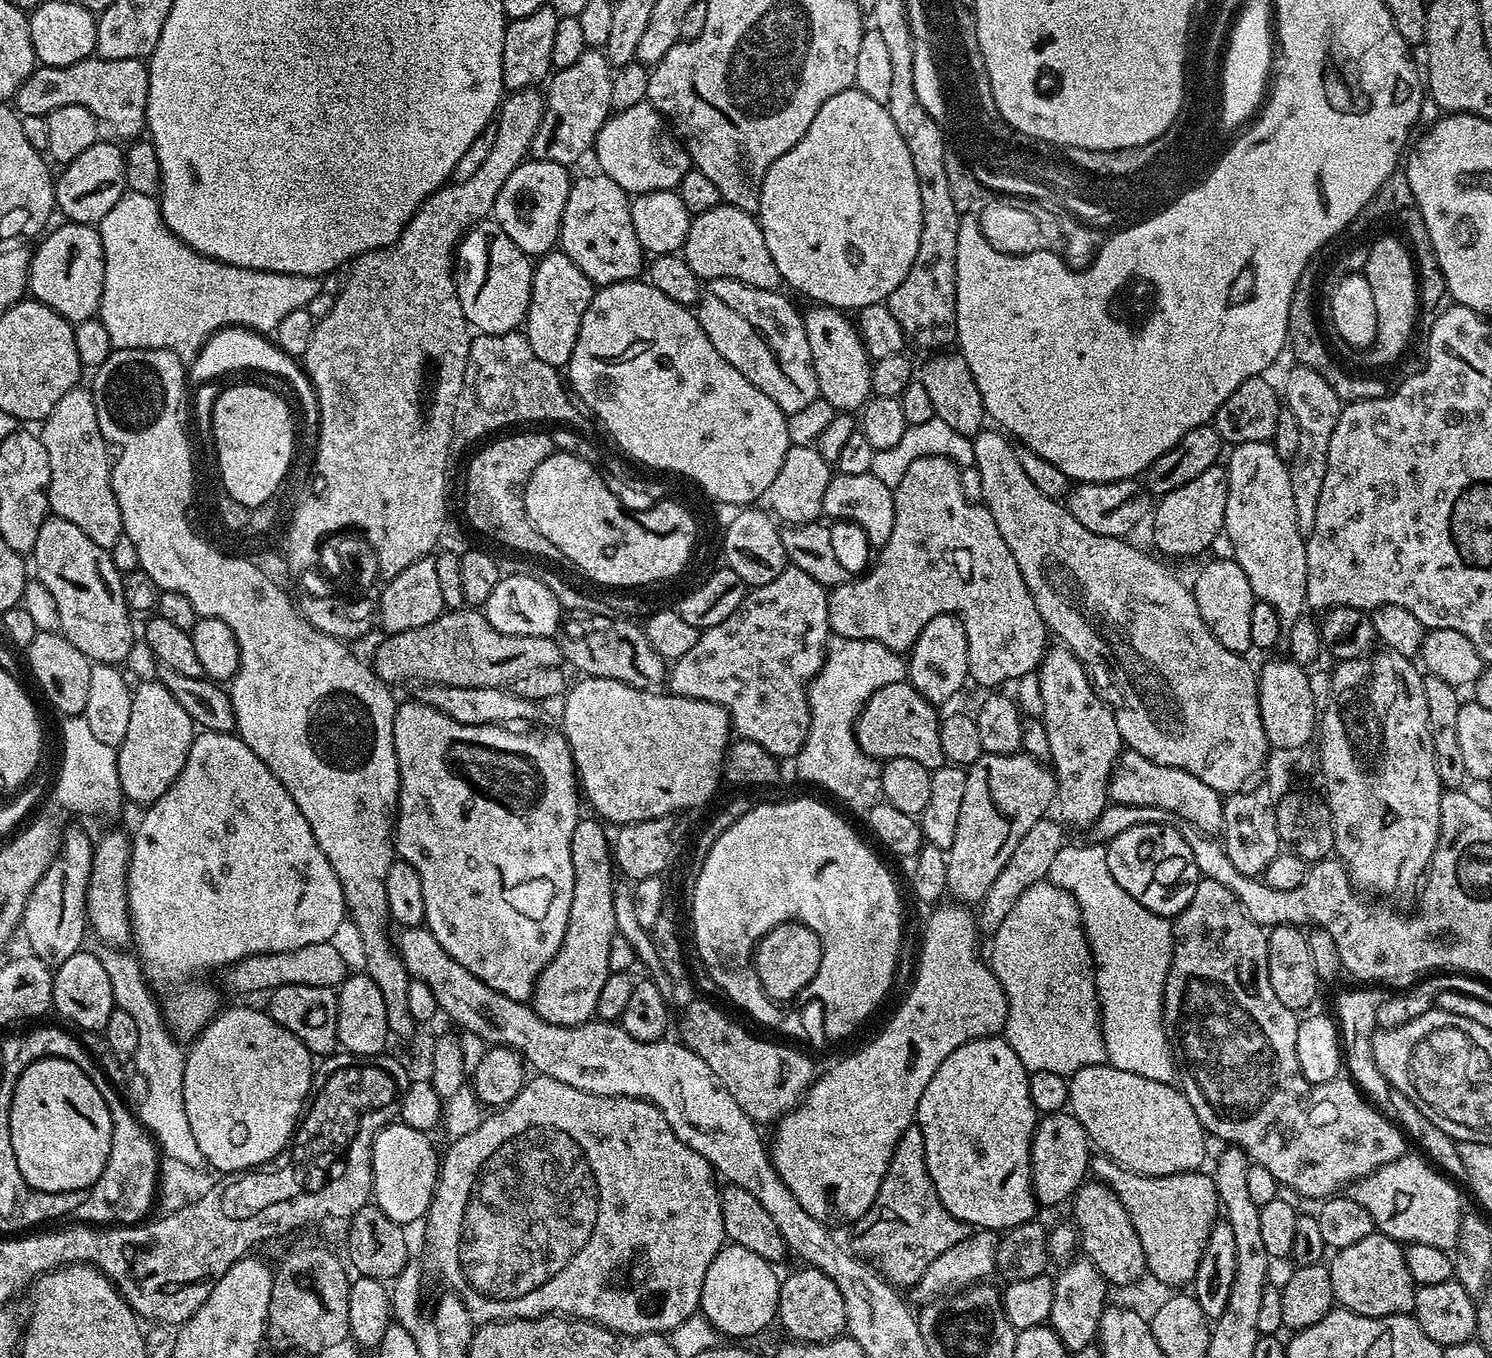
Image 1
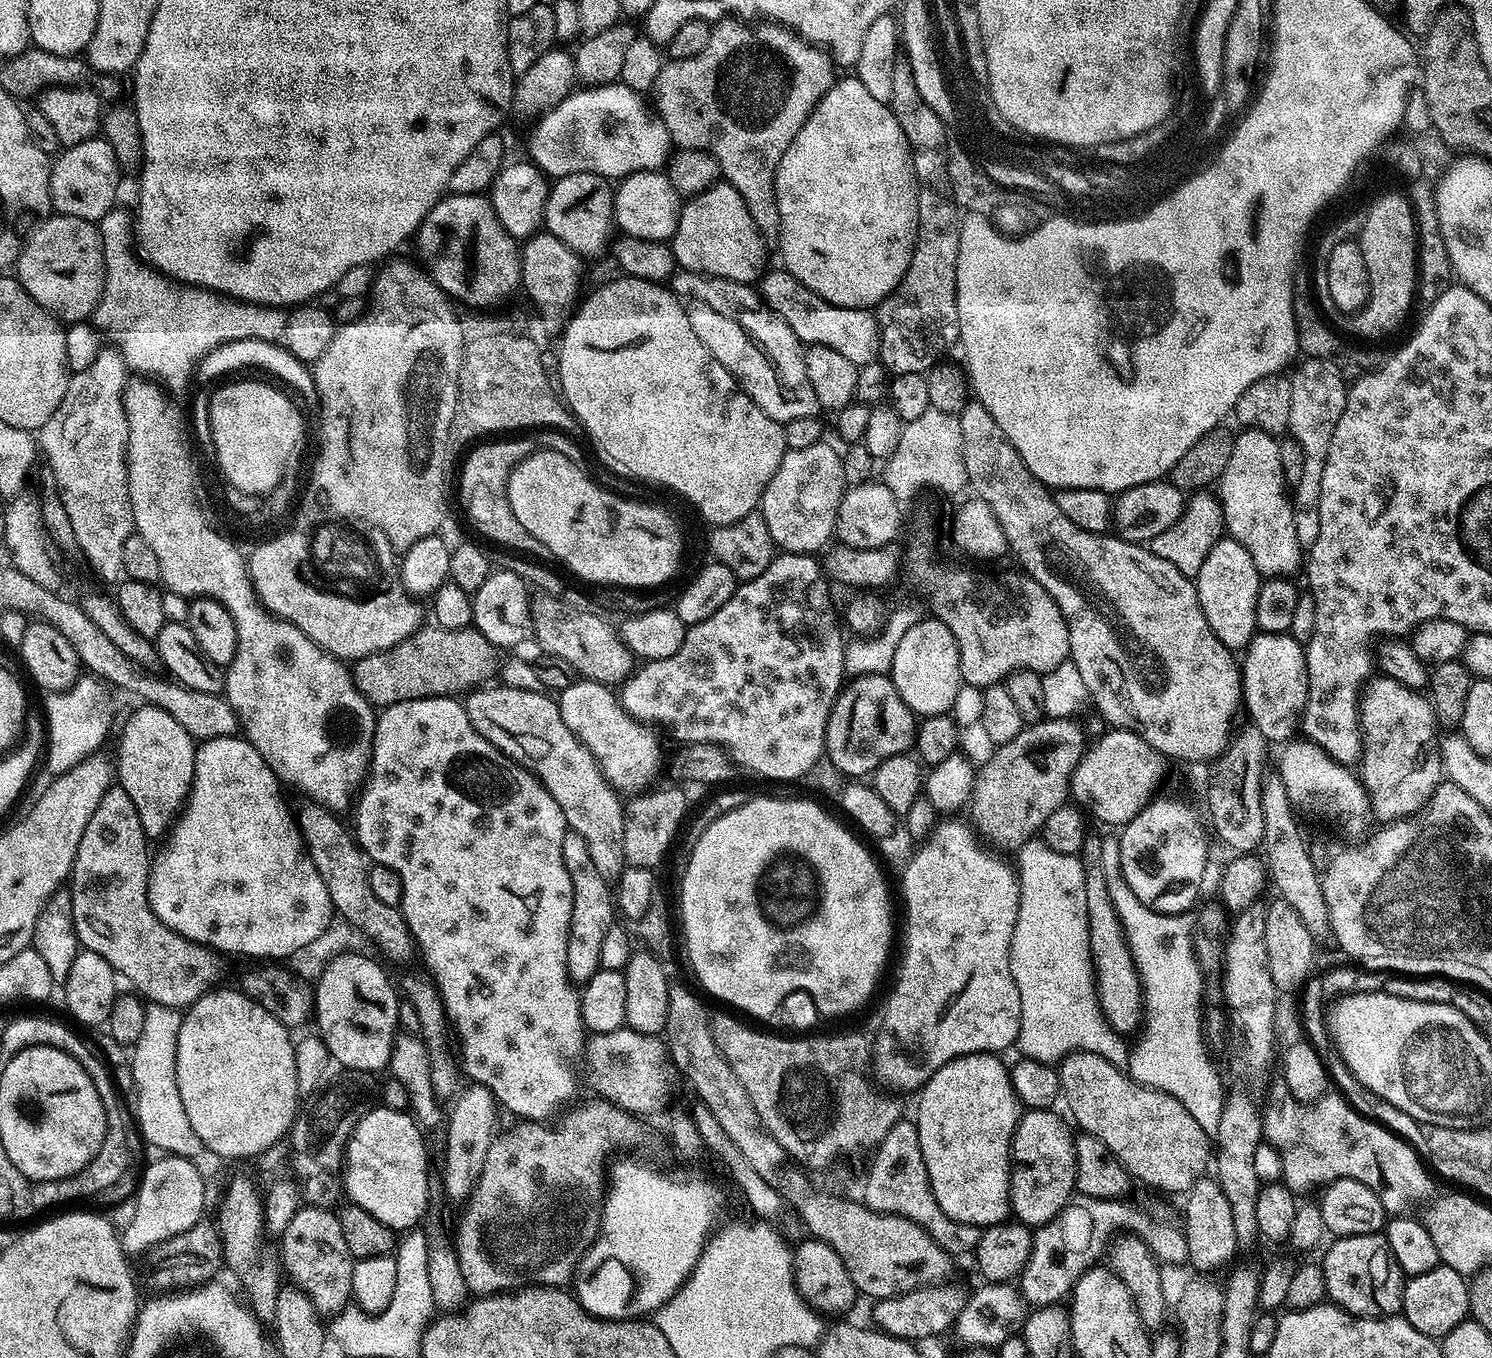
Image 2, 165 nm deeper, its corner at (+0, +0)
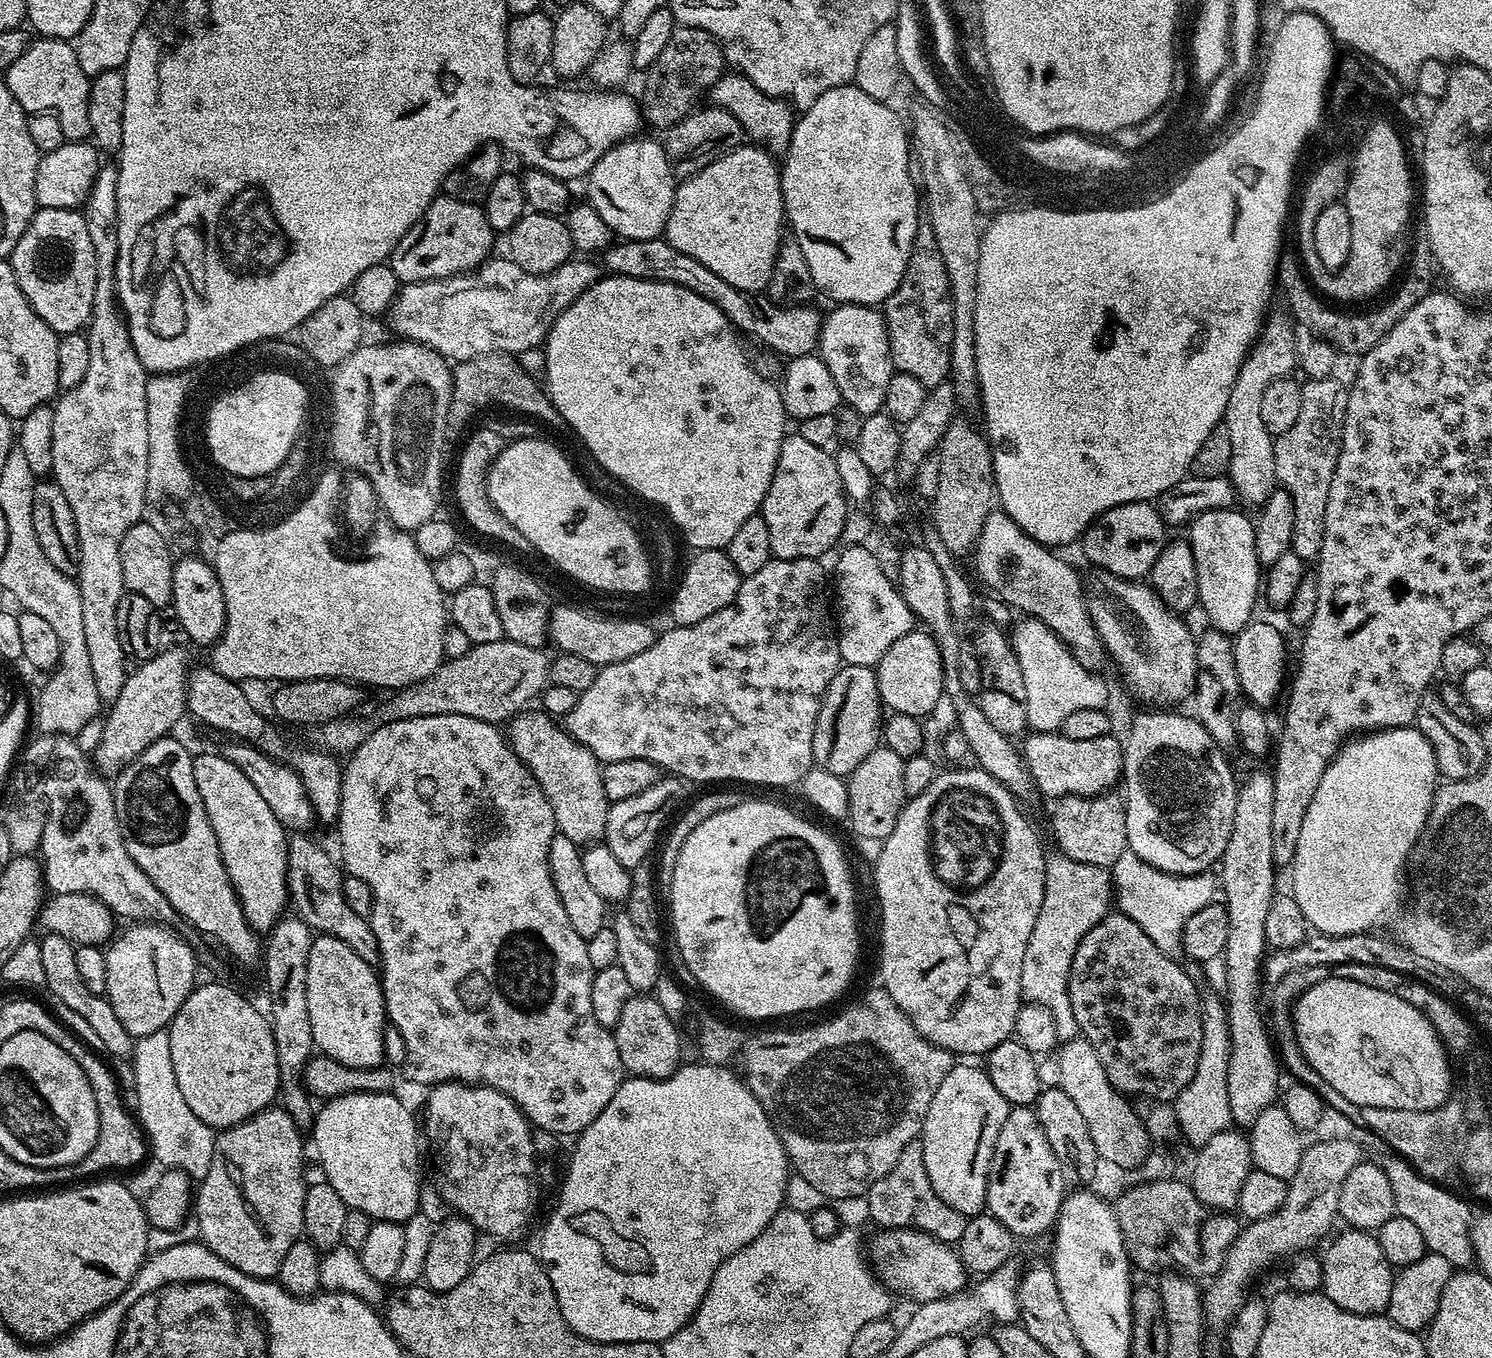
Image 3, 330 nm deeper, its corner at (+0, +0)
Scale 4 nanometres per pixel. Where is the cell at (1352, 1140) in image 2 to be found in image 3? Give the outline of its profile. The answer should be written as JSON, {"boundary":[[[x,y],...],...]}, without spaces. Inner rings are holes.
{"boundary":[[[1388,1154],[1388,1157],[1382,1160],[1382,1167],[1386,1178],[1390,1178],[1390,1186],[1394,1190],[1397,1213],[1410,1218],[1410,1222],[1418,1226],[1418,1231],[1430,1252],[1442,1254],[1442,1258],[1446,1258],[1446,1262],[1450,1262],[1453,1269],[1467,1269],[1474,1260],[1472,1246],[1474,1212],[1468,1209],[1467,1202],[1459,1200],[1454,1193],[1447,1192],[1449,1190],[1447,1187],[1432,1183],[1430,1179],[1420,1175],[1407,1160],[1396,1154]]]}

